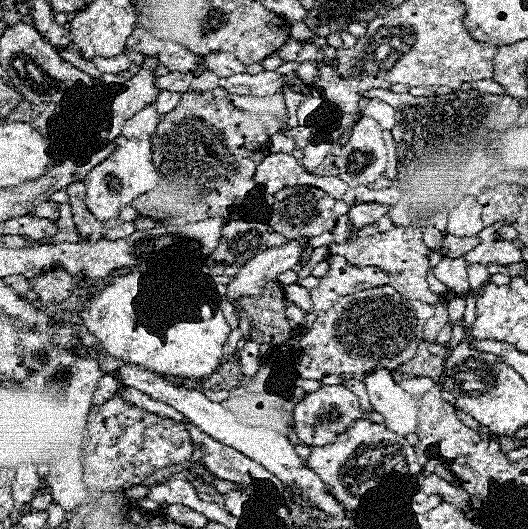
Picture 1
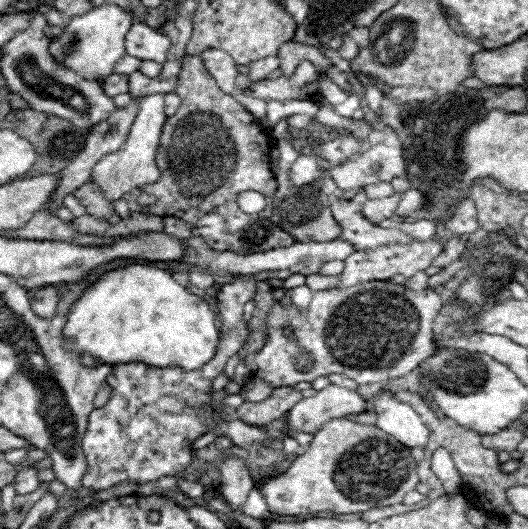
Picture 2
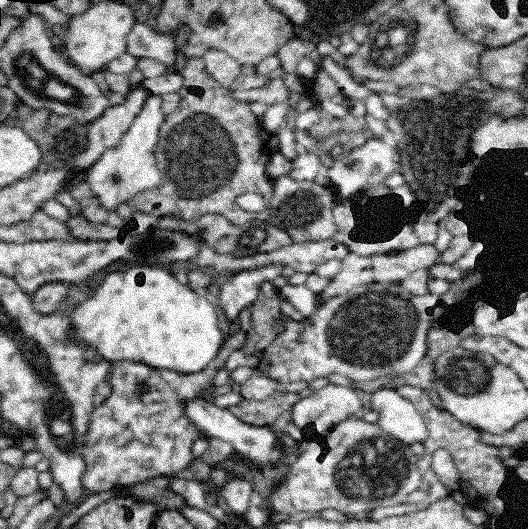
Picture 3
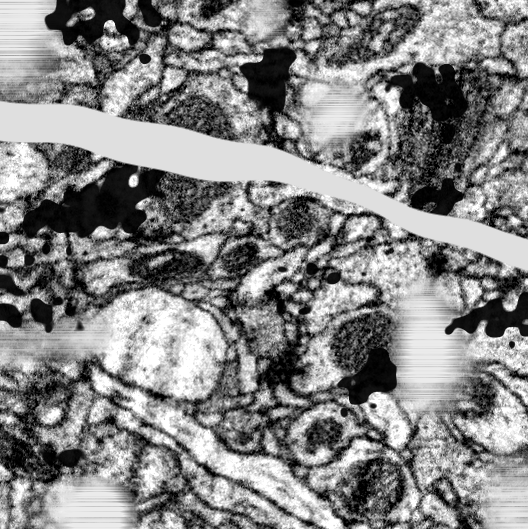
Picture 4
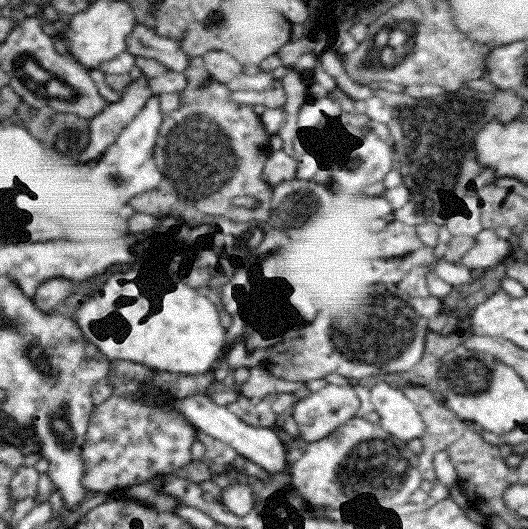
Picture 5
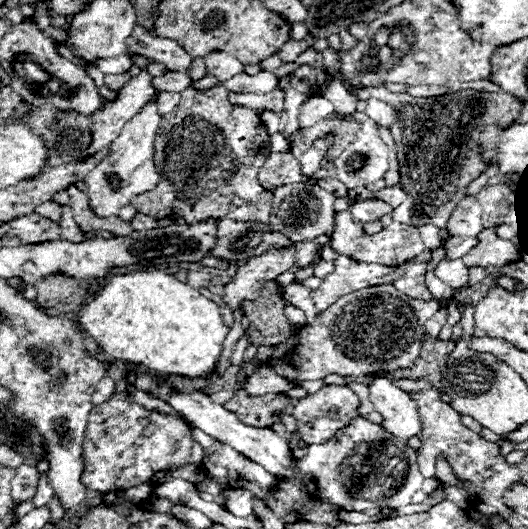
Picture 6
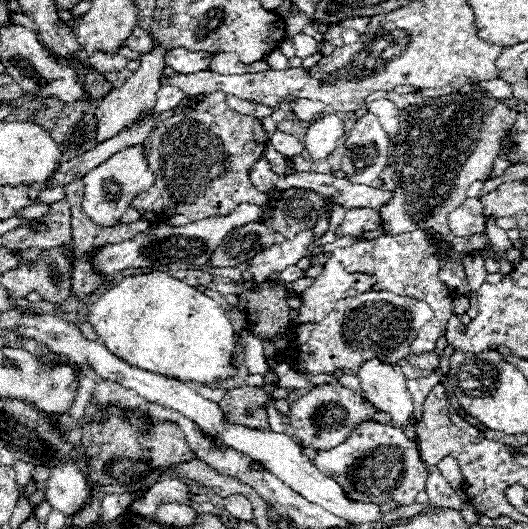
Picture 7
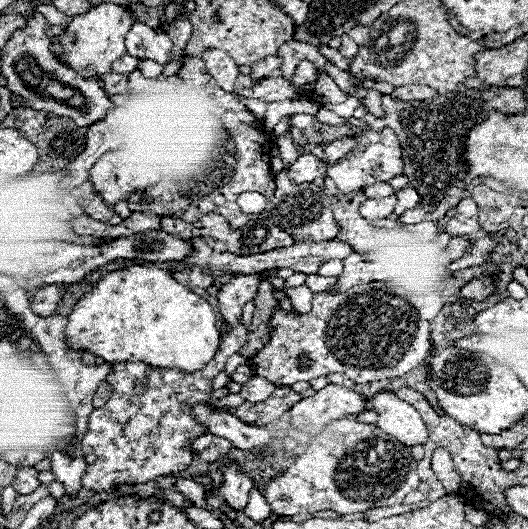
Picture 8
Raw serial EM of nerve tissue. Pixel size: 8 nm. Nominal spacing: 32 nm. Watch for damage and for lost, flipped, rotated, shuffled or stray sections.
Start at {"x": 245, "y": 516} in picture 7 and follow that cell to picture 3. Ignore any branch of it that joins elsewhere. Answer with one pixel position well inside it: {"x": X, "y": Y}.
{"x": 237, "y": 493}

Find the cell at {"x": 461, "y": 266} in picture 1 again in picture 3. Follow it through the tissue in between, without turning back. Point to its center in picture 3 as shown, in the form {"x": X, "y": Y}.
{"x": 444, "y": 271}

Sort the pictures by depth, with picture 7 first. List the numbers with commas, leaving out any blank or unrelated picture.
7, 4, 1, 6, 5, 3, 8, 2

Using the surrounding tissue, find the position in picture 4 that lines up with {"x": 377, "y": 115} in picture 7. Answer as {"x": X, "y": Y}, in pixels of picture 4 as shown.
{"x": 381, "y": 98}

